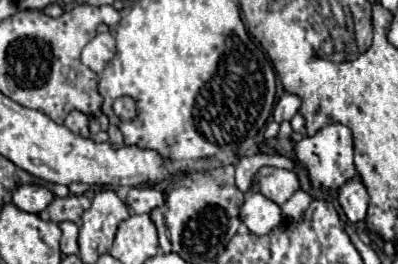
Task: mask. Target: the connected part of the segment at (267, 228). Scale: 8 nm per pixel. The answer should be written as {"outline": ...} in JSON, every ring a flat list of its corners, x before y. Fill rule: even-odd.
{"outline":[[252,191,246,195,240,219,254,235,266,235,282,221,282,213,274,201,264,197,260,191]]}

